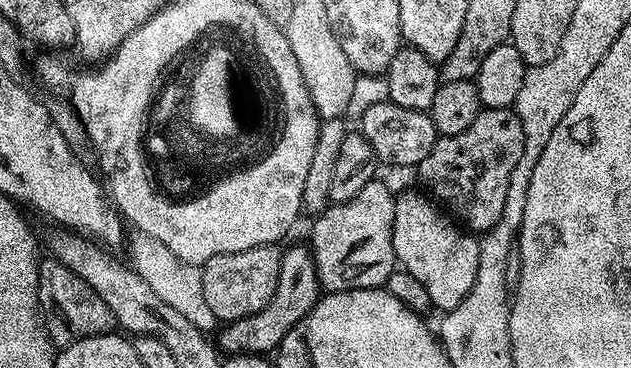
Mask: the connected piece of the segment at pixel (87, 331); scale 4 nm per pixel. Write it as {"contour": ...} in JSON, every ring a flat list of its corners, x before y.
{"contour":[[51,255,45,256,38,267,38,299,40,316,44,318,44,326,53,346,73,345,75,341,111,333,117,328,114,311,106,307,98,291]]}

